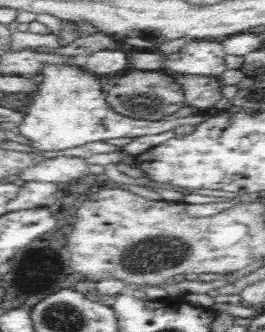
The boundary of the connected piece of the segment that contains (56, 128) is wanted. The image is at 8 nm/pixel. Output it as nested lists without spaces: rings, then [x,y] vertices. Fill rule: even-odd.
[[[46,65],[40,74],[44,79],[38,84],[38,89],[32,96],[34,100],[32,99],[23,121],[17,127],[31,141],[29,145],[39,151],[62,151],[92,141],[158,135],[164,131],[173,131],[180,125],[196,125],[205,120],[203,112],[187,117],[162,118],[158,121],[130,119],[112,110],[106,103],[106,93],[98,83],[98,76],[86,67],[81,69],[72,65]]]

